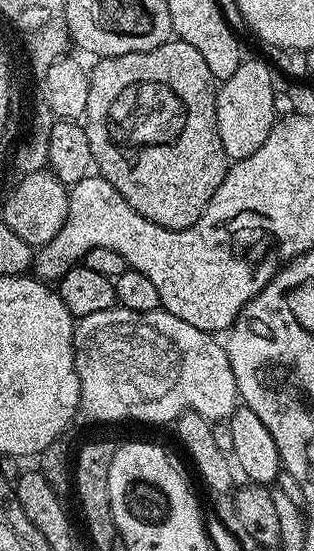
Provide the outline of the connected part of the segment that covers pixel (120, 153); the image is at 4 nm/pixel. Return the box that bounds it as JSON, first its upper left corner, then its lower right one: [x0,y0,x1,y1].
[85,37,229,231]

